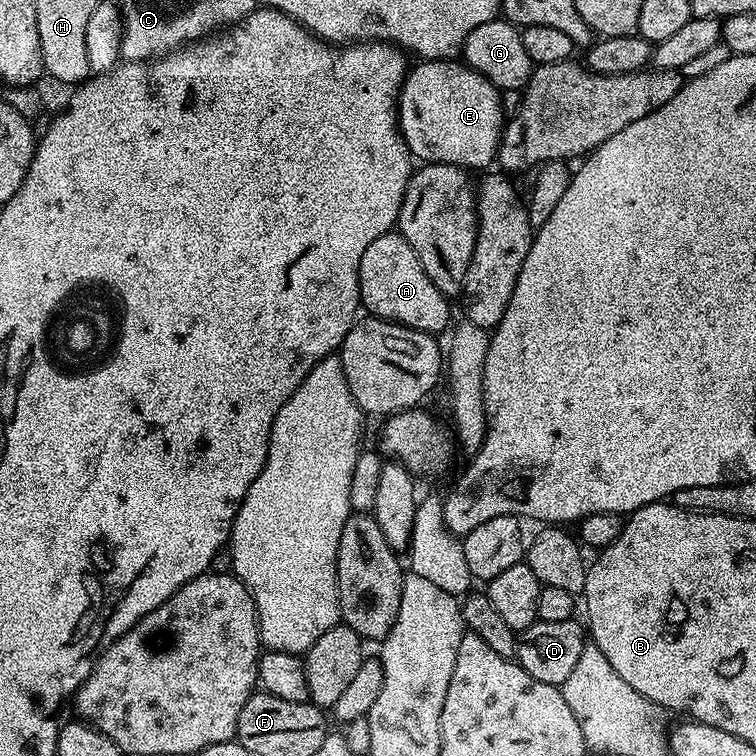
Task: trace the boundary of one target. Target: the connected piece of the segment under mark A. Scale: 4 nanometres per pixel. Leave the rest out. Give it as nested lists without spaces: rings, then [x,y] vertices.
[[[393,230],[382,234],[382,238],[374,238],[374,242],[370,242],[370,246],[366,246],[366,254],[362,254],[362,262],[360,263],[360,303],[366,309],[369,308],[371,315],[378,320],[392,320],[395,324],[404,324],[408,328],[413,328],[419,332],[431,332],[440,334],[444,327],[447,329],[448,324],[448,304],[449,297],[442,294],[442,290],[438,290],[438,286],[434,286],[434,282],[430,282],[430,278],[426,275],[426,270],[422,270],[422,262],[418,262],[418,254],[414,254],[414,250],[410,250],[410,242],[406,242],[406,238],[402,238],[399,231]]]

